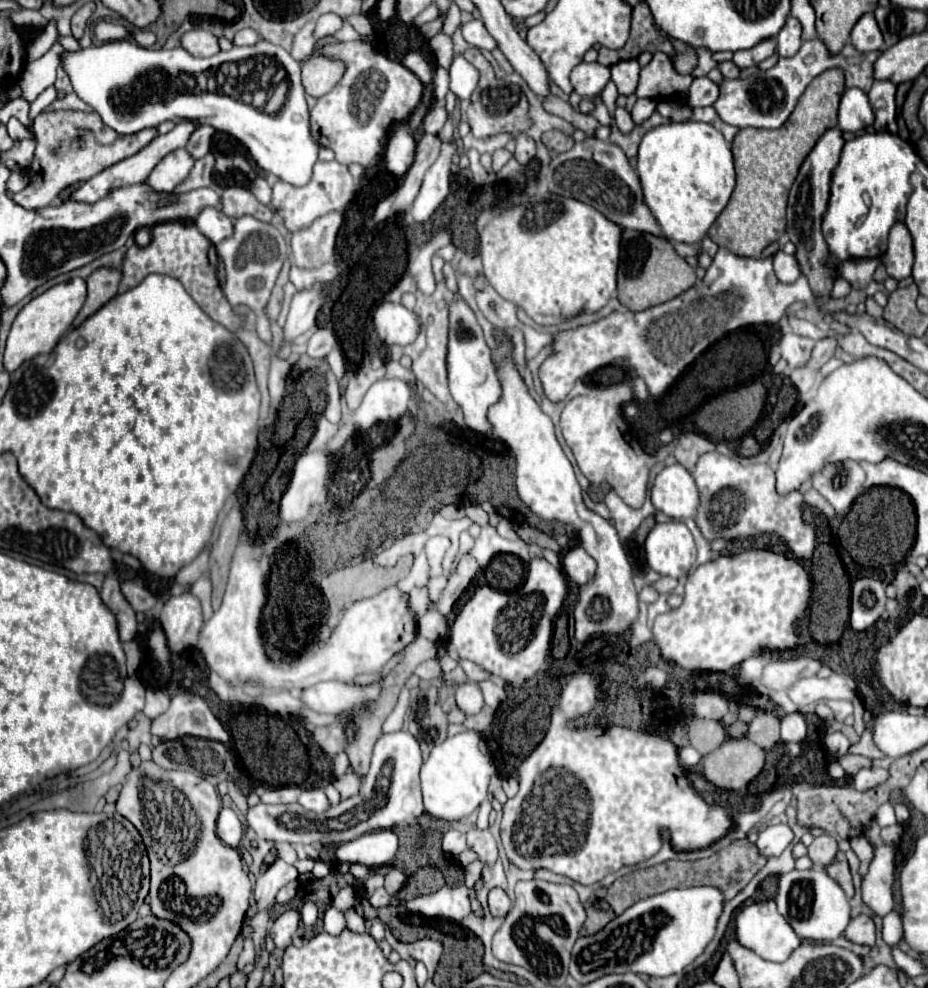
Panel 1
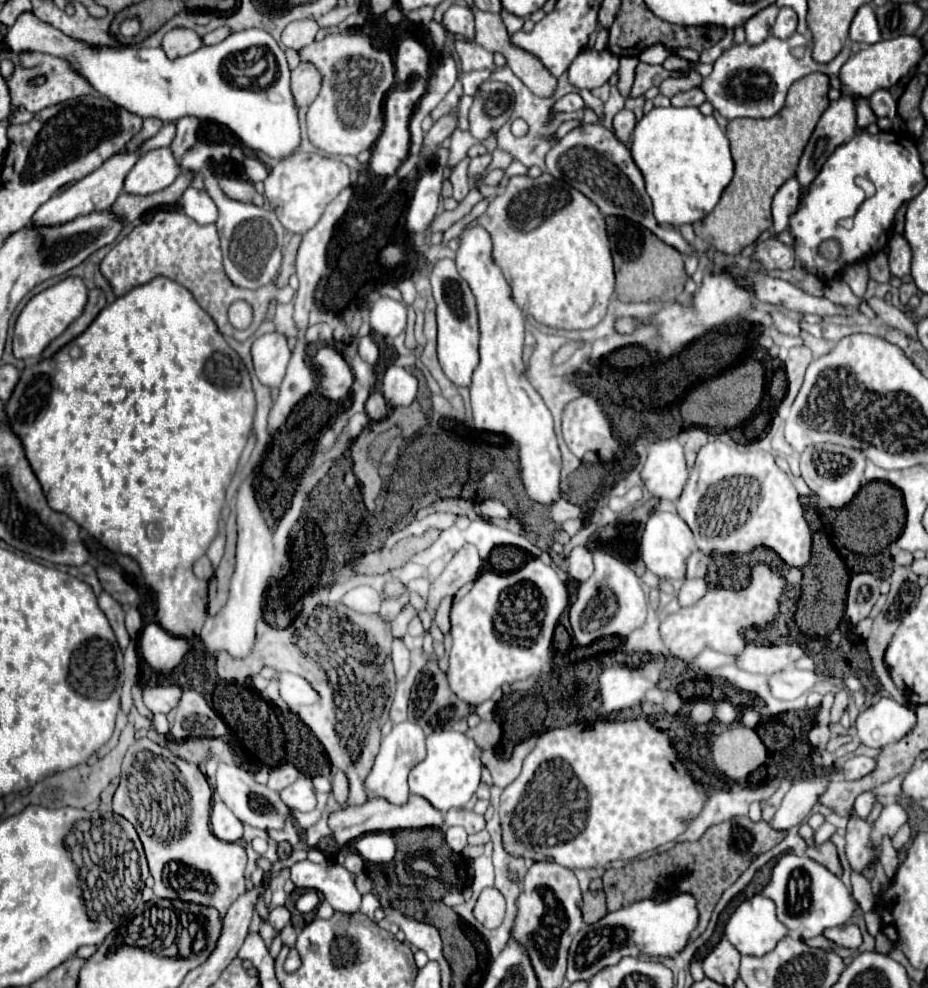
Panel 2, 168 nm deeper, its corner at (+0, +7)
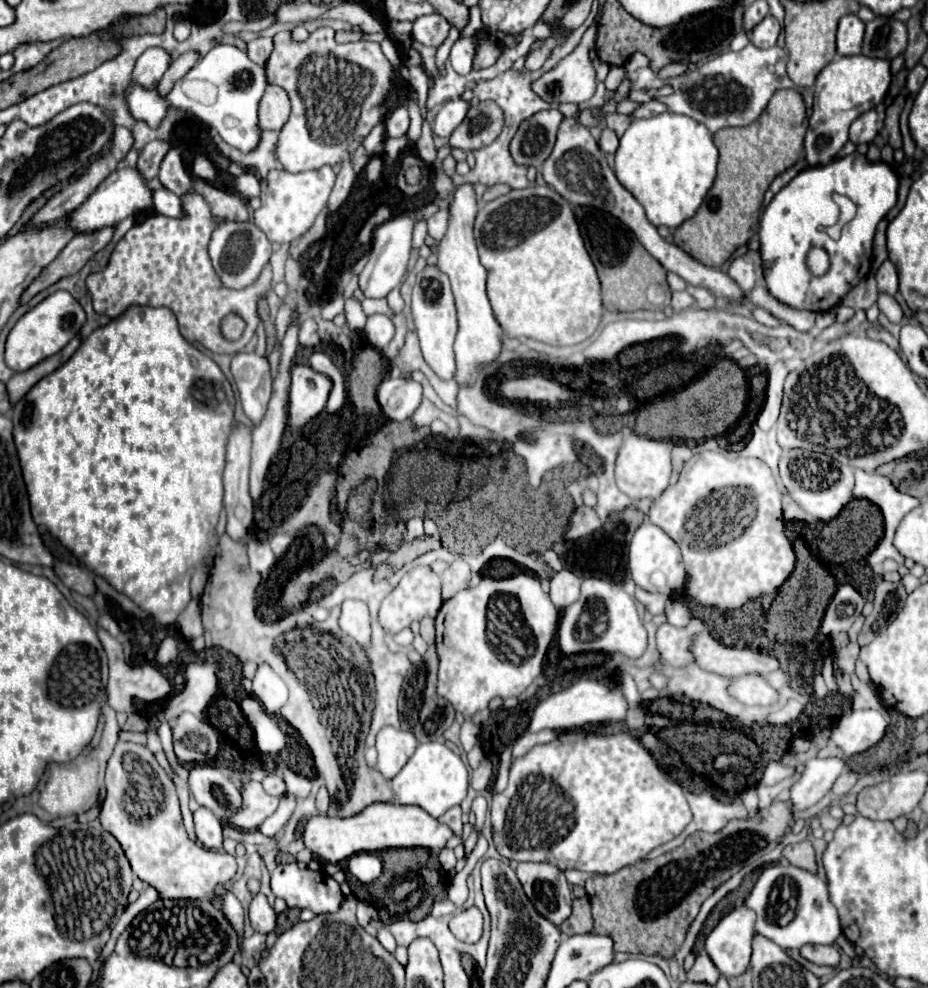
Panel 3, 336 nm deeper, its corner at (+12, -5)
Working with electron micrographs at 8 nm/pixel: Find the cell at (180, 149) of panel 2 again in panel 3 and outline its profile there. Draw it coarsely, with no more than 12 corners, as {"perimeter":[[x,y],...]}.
{"perimeter":[[148,143],[138,157],[136,169],[142,179],[158,175],[168,143]]}

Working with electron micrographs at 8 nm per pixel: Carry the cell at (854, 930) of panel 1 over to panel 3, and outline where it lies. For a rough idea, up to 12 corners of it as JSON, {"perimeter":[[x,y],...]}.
{"perimeter":[[804,945],[800,955],[814,965],[840,961],[834,945]]}

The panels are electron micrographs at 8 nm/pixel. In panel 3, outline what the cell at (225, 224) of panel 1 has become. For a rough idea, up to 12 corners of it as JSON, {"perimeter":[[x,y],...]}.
{"perimeter":[[154,189],[154,209],[168,217],[184,215],[180,197]]}

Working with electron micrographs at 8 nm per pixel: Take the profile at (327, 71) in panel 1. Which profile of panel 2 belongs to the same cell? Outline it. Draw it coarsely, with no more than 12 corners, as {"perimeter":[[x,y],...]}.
{"perimeter":[[312,63],[292,71],[296,105],[310,105],[322,87],[322,73]]}

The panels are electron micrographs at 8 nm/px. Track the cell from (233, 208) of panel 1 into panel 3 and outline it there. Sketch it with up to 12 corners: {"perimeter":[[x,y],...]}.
{"perimeter":[[200,185],[212,213],[226,221],[248,221],[238,193]]}

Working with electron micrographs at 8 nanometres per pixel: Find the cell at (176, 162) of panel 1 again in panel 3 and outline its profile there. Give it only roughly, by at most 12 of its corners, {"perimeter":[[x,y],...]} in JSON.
{"perimeter":[[132,167],[110,173],[68,215],[74,233],[118,225],[152,205]]}

